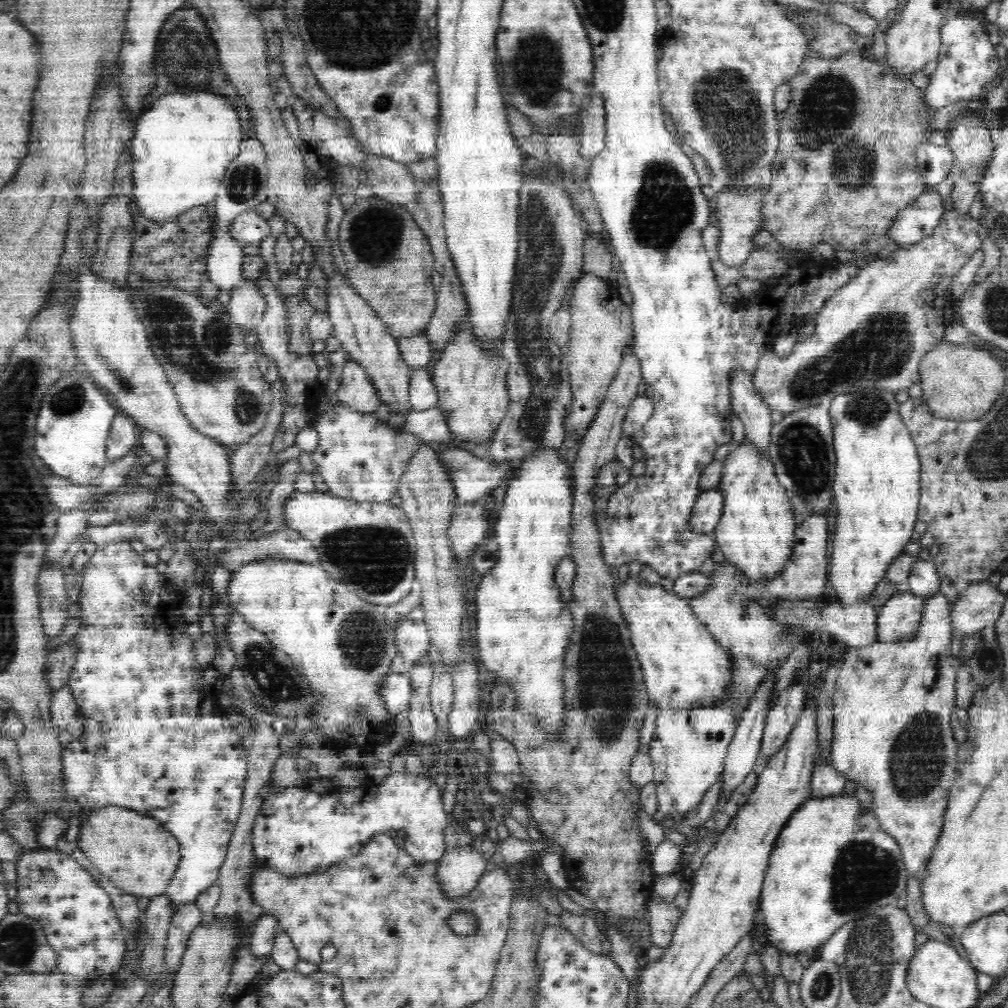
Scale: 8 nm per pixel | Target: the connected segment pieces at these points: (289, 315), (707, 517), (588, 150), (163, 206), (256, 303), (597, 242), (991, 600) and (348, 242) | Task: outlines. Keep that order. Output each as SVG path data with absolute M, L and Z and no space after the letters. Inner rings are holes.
M305 290L297 295L288 295L284 303L286 322L286 346L290 353L312 355L313 340L309 335L309 320L316 312L305 298Z
M719 486L699 494L694 505L691 526L699 534L710 534L720 520L723 507L723 494Z
M593 95L583 114L581 153L584 159L592 160L606 144L606 111L602 95Z
M169 91L137 118L135 130L134 139L128 145L133 158L134 178L130 198L135 199L142 215L152 219L155 226L175 219L176 215L190 210L192 206L202 206L214 200L218 186L232 160L239 156L243 142L240 118L232 104L224 96L208 92Z
M255 281L238 283L231 291L227 313L245 333L254 332L265 312L264 297Z
M586 230L583 250L583 272L592 273L601 279L616 280L617 272L612 267L612 255L606 250L600 239Z
M988 581L971 584L950 609L951 625L964 637L972 637L986 626L994 625L1003 608L1004 596L990 588Z
M375 194L369 198L357 198L350 208L345 209L339 229L340 251L348 268L346 277L360 297L372 307L373 312L376 312L376 316L380 317L388 333L395 339L425 334L437 307L436 290L431 281L435 260L429 241L412 218L408 207Z

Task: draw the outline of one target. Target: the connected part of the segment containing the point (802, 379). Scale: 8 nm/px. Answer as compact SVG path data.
M958 209L956 212L950 210L946 216L942 216L942 219L937 224L936 228L932 230L932 234L924 236L920 242L916 244L910 244L906 248L901 248L890 253L890 257L886 259L878 259L868 263L868 266L861 268L858 274L848 281L844 286L841 286L834 296L831 296L826 304L816 313L814 317L815 331L813 335L803 341L796 343L792 352L785 357L778 357L772 352L764 354L762 360L756 368L755 376L752 377L752 381L755 384L755 389L758 390L759 395L763 398L763 401L770 406L771 412L782 412L782 414L792 414L794 410L804 410L808 406L827 406L831 400L839 394L856 393L862 391L878 389L888 389L889 392L897 393L899 390L908 389L913 384L920 383L921 377L919 374L920 362L924 358L924 355L933 349L936 345L939 345L942 340L942 335L946 330L946 327L950 325L957 317L957 312L953 309L953 297L950 292L950 283L953 276L974 256L974 252L980 247L980 238L978 238L978 230L980 230L980 224L977 220L972 218L960 218L958 216Z

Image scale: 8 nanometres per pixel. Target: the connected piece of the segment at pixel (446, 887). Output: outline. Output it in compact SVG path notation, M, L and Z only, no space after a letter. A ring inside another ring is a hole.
M476 844L448 849L435 871L437 886L444 892L445 900L460 900L472 892L485 873L486 864Z

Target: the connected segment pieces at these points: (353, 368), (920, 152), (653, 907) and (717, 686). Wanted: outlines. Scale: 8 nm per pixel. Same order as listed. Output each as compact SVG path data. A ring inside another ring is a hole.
M350 358L342 367L342 382L335 394L337 404L346 405L363 416L372 416L380 406L376 389L364 369Z
M928 142L918 147L916 154L923 181L932 188L947 178L954 165L954 154L947 146Z
M652 893L647 902L647 913L651 940L655 946L665 949L673 941L676 925L683 912L674 902L668 902L660 895Z
M636 578L621 582L617 591L617 600L624 621L631 630L631 642L641 664L644 682L652 705L661 710L694 710L694 708L712 708L727 693L732 680L732 661L726 650L714 641L714 636L690 608L690 599L677 596L665 590L661 585L643 586Z

